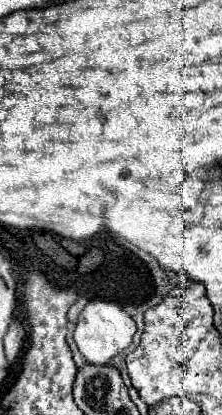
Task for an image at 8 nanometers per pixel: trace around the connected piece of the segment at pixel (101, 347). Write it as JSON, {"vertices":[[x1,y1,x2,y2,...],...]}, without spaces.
{"vertices":[[89,301,87,307,81,311,77,327,75,327,75,343,81,351,81,355,91,363,91,365,107,365,117,353,125,351,135,335,135,321,123,311,119,303,113,301]]}

